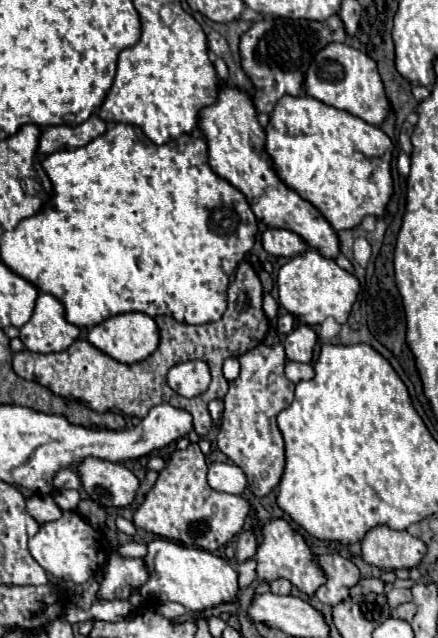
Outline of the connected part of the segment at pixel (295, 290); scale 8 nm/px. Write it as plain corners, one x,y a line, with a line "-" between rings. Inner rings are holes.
309,248
303,256
291,258
277,276
277,288
279,288
279,302
281,306
291,312
301,324
317,326
323,324
325,318
335,318
335,322
345,324
351,312
353,302
357,300
359,292
359,280
349,274
347,270
339,268
335,260
325,258
319,250

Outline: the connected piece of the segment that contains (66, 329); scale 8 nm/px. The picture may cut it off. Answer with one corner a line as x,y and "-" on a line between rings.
45,292
39,294
31,320
19,332
25,348
39,354
61,352
79,336
79,328
65,318
63,304

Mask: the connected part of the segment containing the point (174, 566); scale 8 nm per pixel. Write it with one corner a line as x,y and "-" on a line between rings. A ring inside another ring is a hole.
153,540
147,544
149,554
145,558
149,568
149,582
139,588
143,596
157,596
161,602
179,602
189,612
199,612
199,608
217,608
221,604
239,602
239,574
233,564
217,554
201,548
185,548
171,540

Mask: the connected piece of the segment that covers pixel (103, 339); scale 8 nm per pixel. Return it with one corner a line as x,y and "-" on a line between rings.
125,312
125,314
117,314
107,318
105,322
97,324
87,338
95,348
99,348
101,352
105,352
107,356
123,362
123,364
135,364
145,360
151,352
155,352
155,348
159,346
159,328
155,324
155,320
143,312

